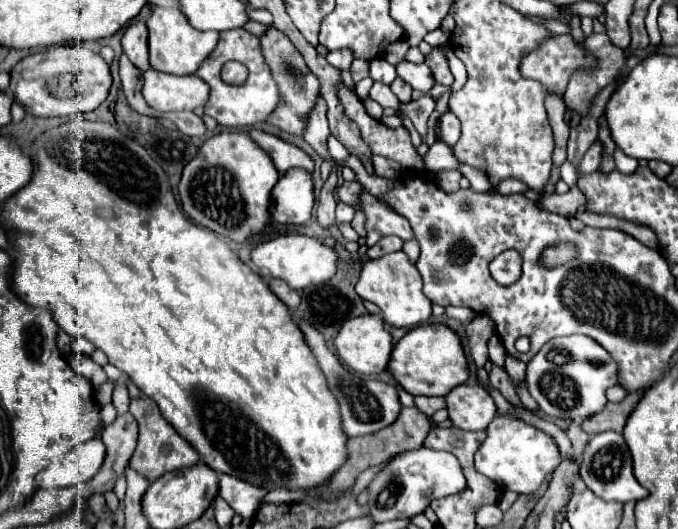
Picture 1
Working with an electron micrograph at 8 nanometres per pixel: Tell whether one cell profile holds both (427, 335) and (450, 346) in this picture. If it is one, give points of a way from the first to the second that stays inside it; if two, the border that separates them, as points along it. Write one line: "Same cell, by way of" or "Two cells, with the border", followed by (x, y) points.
Same cell, by way of (438, 337)

